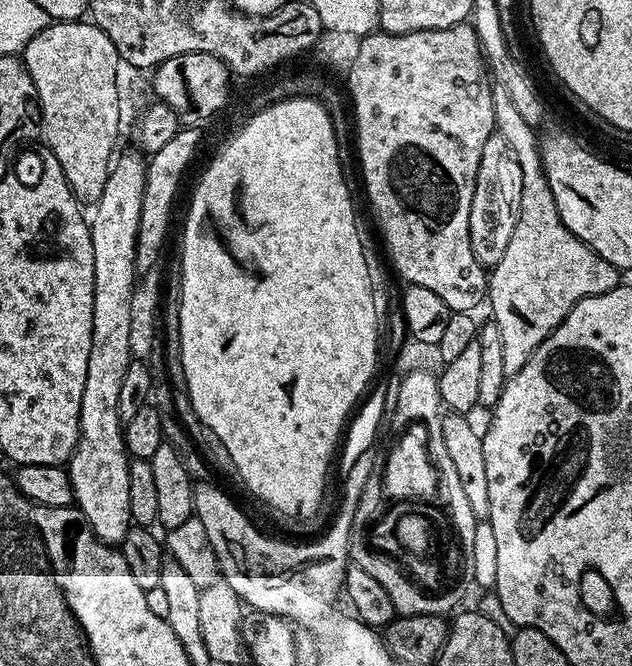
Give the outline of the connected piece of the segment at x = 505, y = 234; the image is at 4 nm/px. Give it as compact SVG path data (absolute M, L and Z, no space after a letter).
M493 134L482 146L482 162L478 162L478 174L474 182L474 198L470 202L470 246L477 262L485 269L495 268L510 246L510 234L514 234L516 215L522 202L522 168L514 150L506 138Z

